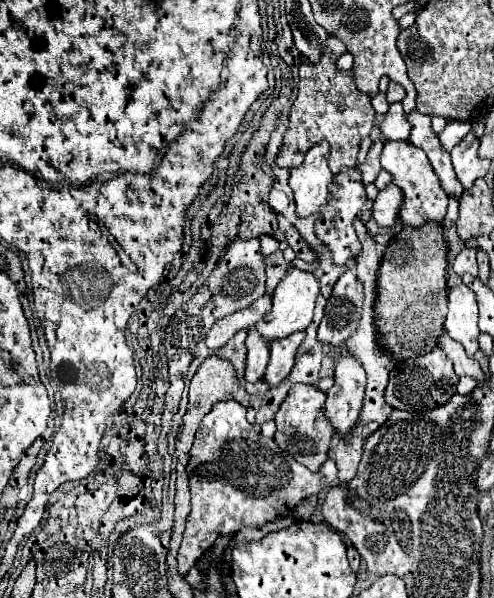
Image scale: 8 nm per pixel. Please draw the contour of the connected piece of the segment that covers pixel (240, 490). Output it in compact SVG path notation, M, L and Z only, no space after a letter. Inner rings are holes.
M236 400L214 404L204 416L190 450L188 476L192 512L178 552L180 576L186 576L220 536L236 534L240 528L262 528L274 518L290 514L300 500L332 486L336 474L336 462L330 458L318 472L298 464L292 456L282 452L272 438L264 438L246 420L246 408Z

